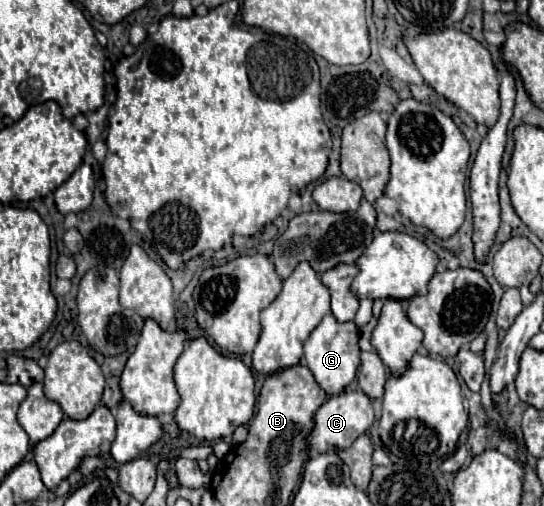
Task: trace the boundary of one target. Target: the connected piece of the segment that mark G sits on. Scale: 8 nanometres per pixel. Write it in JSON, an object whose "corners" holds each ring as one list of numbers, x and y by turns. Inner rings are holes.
{"corners":[[327,314,319,326,305,340,305,362,315,374,317,384,327,392,327,396,335,396,345,390,345,386,357,376,359,368,359,328,355,322,337,322,333,314]]}

